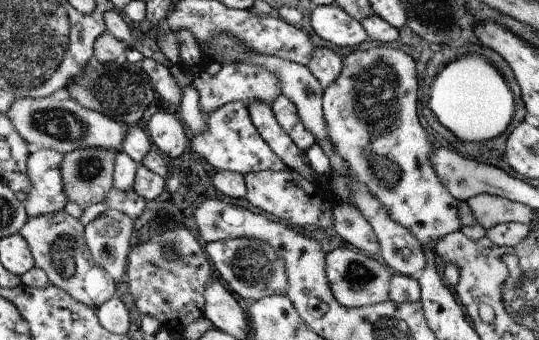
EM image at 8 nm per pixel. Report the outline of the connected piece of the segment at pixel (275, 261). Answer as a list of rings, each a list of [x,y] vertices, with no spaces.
[[[231,238],[223,242],[209,242],[206,249],[222,282],[237,296],[258,301],[267,295],[286,294],[286,263],[267,242],[261,242],[257,238]]]

